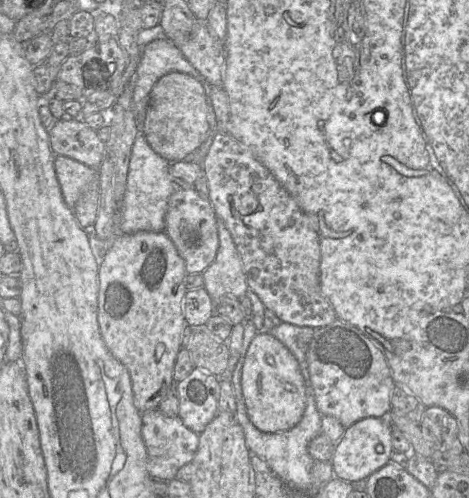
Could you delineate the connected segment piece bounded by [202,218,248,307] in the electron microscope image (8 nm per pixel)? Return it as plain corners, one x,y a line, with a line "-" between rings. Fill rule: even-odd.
217,218
219,246
212,263
202,272
204,288
216,307
223,298
240,298
248,284
240,254
224,222

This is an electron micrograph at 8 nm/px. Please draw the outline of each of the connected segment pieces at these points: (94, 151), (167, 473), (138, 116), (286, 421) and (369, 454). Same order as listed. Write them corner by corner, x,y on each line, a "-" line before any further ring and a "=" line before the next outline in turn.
57,119
48,129
50,147
55,155
67,156
98,169
104,157
105,144
98,138
96,130
82,119
=
158,408
142,414
142,438
147,451
146,469
152,479
169,481
177,471
190,463
198,448
199,434
187,428
179,416
169,417
=
155,39
142,47
140,53
140,60
136,68
136,82
132,95
132,111
135,121
140,124
138,134
143,134
142,126
146,117
150,94
155,83
165,74
170,72
182,72
195,77
201,82
202,86
205,86
208,94
208,122
210,126
210,132
217,133
217,122
215,112
210,100
211,85
207,80
193,67
193,65
184,57
181,50
177,45
169,41
168,39
=
257,333
248,347
242,367
241,389
248,416
262,432
289,430
302,418
306,392
300,366
287,347
269,333
=
363,418
345,429
336,443
331,463
334,476
348,482
366,481
374,472
387,465
393,453
392,425
387,418

